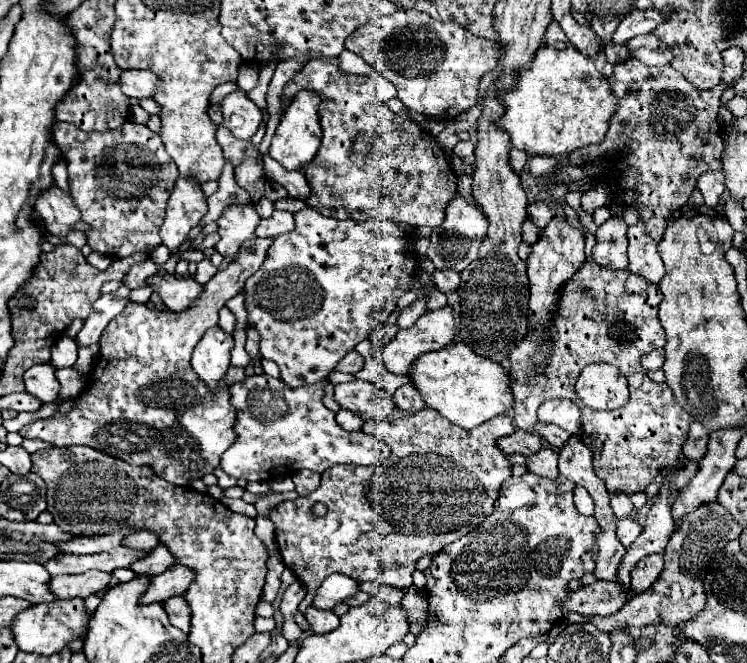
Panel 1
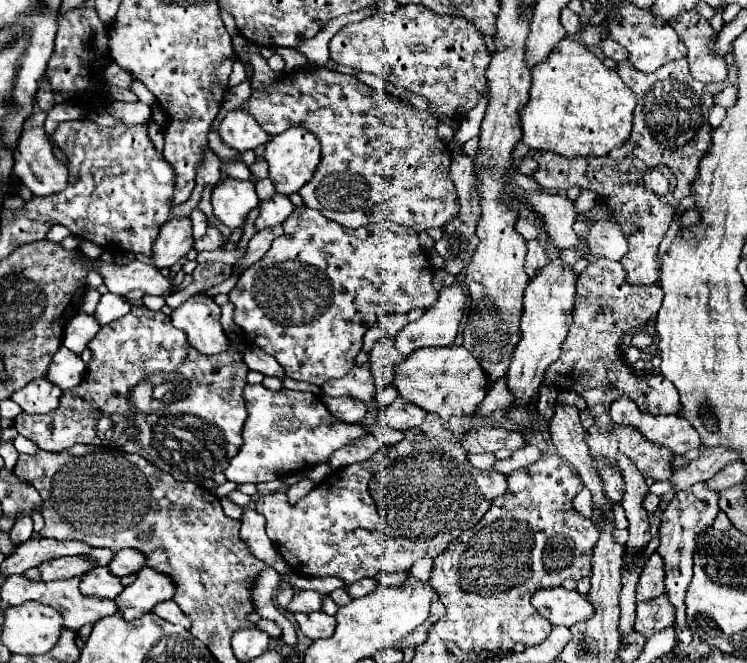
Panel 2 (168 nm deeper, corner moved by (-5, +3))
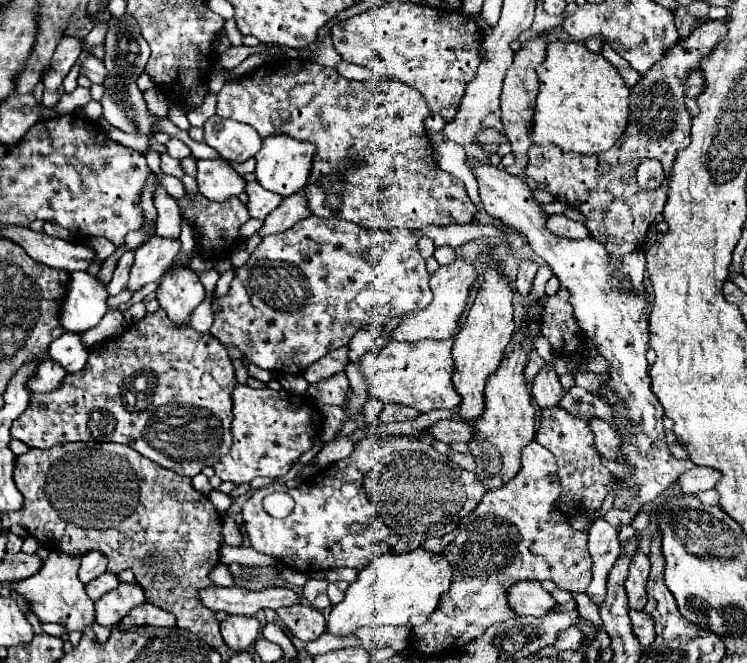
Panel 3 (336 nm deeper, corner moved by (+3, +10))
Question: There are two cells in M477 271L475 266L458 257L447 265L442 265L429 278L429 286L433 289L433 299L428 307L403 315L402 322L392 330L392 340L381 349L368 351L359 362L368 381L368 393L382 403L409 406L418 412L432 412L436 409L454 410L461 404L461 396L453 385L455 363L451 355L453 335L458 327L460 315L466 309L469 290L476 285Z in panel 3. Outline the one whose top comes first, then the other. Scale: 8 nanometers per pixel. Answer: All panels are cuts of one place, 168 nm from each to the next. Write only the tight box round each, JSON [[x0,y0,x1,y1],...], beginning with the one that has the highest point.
[[392,257,477,342],[359,339,461,412]]

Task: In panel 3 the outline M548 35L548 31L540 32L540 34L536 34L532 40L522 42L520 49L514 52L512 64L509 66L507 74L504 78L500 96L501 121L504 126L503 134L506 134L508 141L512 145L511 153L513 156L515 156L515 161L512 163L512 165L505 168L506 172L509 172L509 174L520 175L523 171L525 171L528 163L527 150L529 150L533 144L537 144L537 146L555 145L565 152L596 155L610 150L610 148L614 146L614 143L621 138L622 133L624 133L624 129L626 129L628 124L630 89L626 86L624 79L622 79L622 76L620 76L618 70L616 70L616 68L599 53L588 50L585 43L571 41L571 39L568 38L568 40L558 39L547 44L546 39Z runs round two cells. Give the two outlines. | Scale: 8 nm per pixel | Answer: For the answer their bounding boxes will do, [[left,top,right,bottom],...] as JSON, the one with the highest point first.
[[500,32,549,175],[529,40,630,155]]

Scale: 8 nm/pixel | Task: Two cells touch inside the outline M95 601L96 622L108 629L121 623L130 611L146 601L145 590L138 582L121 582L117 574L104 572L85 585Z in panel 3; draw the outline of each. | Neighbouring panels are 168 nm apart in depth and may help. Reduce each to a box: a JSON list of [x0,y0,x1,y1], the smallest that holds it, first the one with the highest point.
[[85,572,119,601],[95,582,146,629]]

